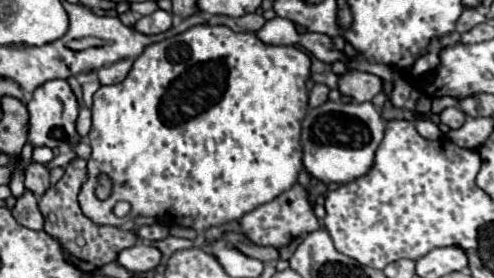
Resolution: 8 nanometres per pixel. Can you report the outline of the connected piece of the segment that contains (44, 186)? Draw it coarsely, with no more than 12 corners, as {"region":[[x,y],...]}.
{"region":[[38,163],[26,169],[26,189],[38,199],[48,191],[48,169]]}

